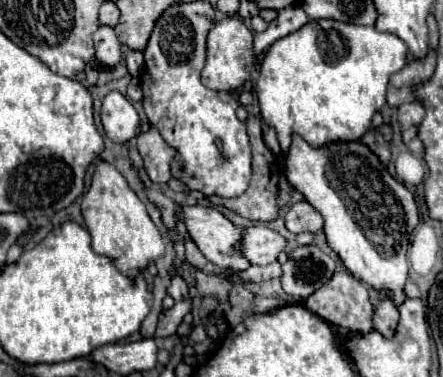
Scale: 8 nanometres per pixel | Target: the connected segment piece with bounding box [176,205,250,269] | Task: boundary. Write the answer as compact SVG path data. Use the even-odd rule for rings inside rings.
M182 207L176 217L186 225L190 239L212 261L216 257L218 267L246 269L250 263L236 251L242 231L234 227L218 209L212 207Z

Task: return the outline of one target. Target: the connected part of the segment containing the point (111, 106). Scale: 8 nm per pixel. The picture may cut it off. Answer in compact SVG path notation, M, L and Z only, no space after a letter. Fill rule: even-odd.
M110 91L100 109L100 121L110 141L126 143L136 135L138 113L132 103L118 91Z

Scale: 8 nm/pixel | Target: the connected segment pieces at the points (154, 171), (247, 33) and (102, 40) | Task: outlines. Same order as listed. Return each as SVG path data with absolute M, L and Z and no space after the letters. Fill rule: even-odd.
M150 125L146 133L138 135L138 151L144 159L144 169L148 177L154 183L166 183L170 179L168 165L174 157L174 149L168 147L164 139L160 139L160 133L154 125Z
M236 15L224 17L214 23L208 33L208 59L202 69L202 83L208 89L216 91L236 91L250 77L248 65L252 65L252 31L244 25L244 21Z
M102 25L94 33L94 47L96 47L96 59L106 67L114 67L122 59L122 45L118 41L114 27Z

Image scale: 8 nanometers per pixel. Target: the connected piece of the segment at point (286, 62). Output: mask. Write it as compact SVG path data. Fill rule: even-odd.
M332 19L310 21L316 29L316 45L308 47L308 23L298 31L278 39L266 53L260 65L260 79L256 85L262 117L278 133L282 151L288 151L292 133L302 135L312 147L326 145L330 141L356 141L372 123L374 113L386 103L388 79L406 65L408 47L392 33L380 33L374 27L350 25Z

